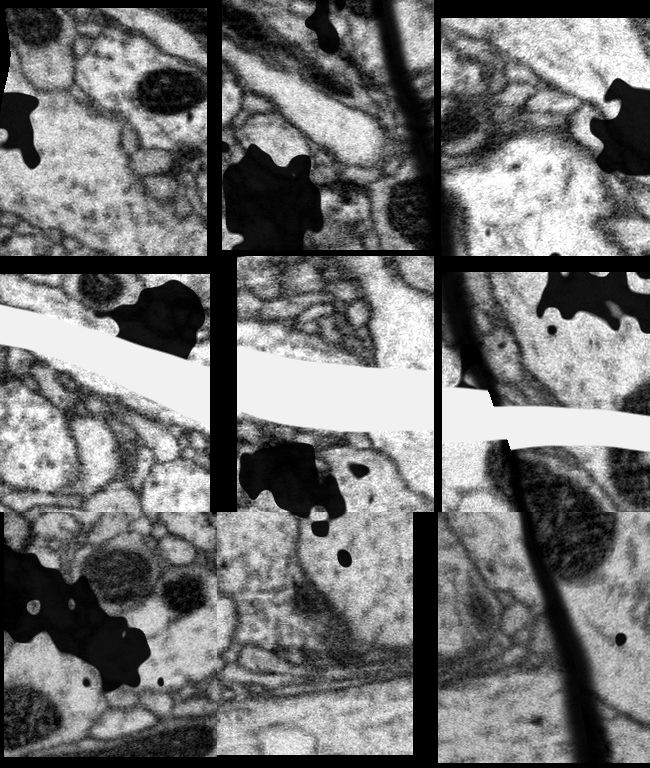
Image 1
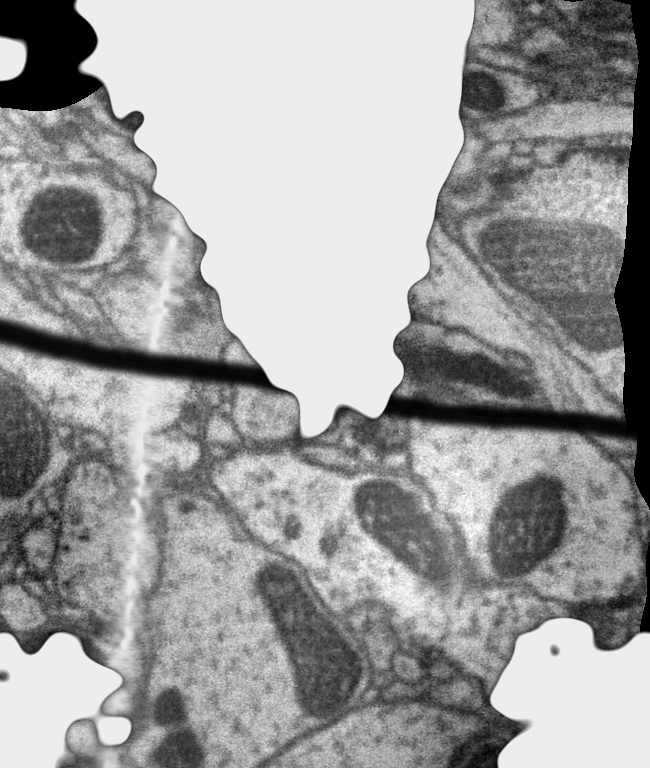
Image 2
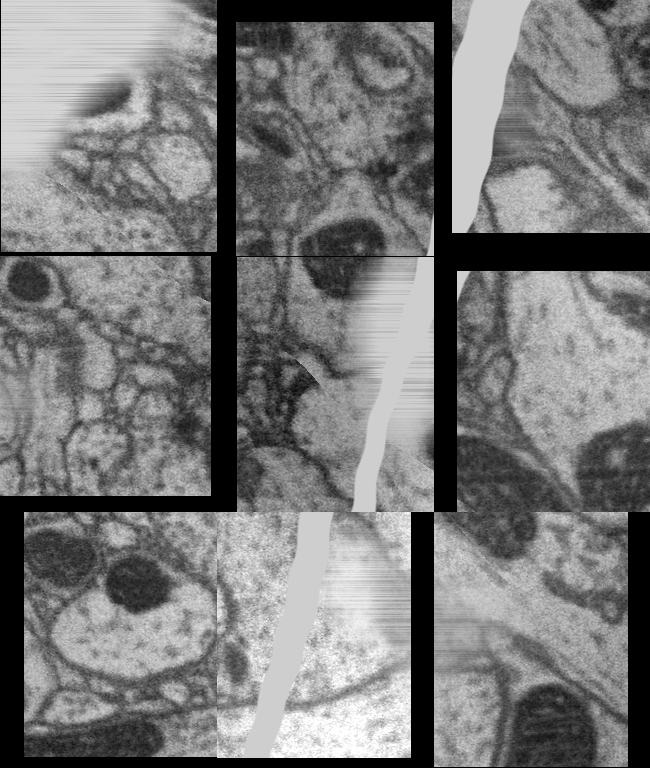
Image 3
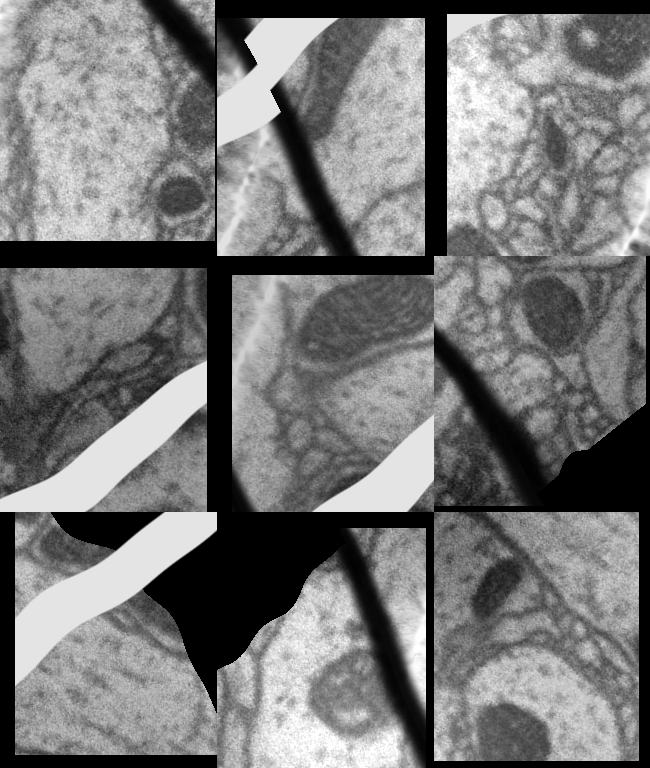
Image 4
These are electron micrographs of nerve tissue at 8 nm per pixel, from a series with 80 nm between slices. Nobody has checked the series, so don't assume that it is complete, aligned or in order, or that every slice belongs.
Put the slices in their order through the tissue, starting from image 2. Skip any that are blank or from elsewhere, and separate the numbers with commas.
2, 4, 3, 1

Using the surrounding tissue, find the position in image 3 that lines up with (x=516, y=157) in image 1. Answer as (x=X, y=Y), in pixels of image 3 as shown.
(x=523, y=163)

